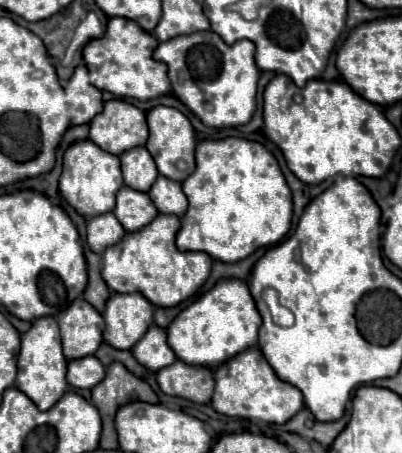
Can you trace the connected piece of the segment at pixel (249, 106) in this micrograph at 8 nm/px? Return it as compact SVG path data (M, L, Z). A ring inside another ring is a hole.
M206 30L160 42L152 56L168 66L176 98L194 112L204 126L228 128L250 122L256 108L256 84L260 76L250 40L238 40L228 46L216 32Z

